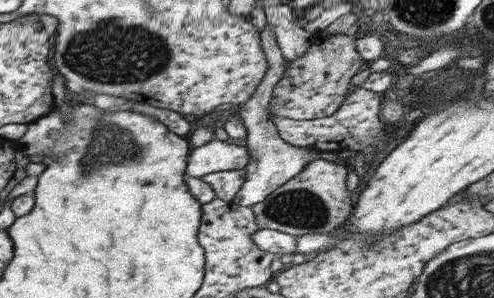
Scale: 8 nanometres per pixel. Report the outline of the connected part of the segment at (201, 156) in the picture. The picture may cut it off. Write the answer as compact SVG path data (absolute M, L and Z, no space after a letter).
M212 138L199 148L192 148L189 156L188 176L203 178L215 172L246 169L251 161L248 146L236 146Z

